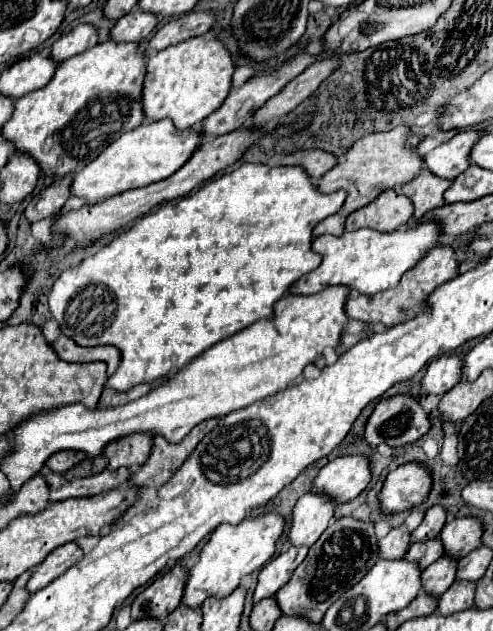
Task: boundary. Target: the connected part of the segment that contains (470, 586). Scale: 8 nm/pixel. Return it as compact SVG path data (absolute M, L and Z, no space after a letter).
M466 581L452 583L452 587L442 597L438 597L436 611L442 615L452 615L474 607L474 589L476 589L474 583L466 583Z

